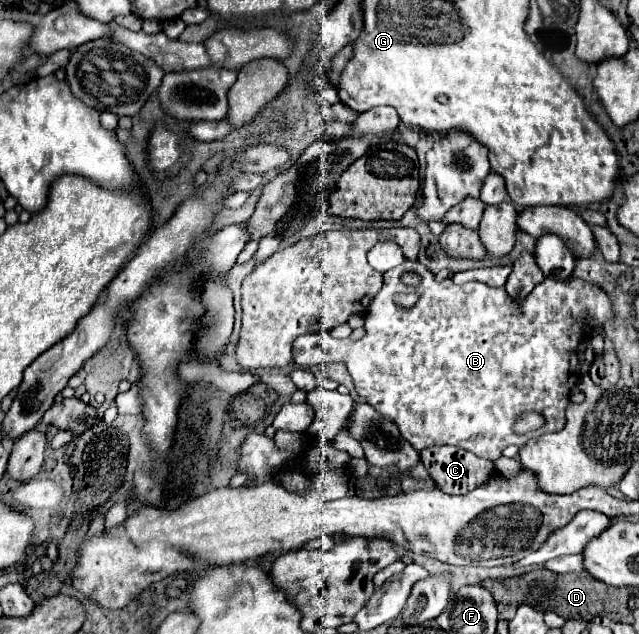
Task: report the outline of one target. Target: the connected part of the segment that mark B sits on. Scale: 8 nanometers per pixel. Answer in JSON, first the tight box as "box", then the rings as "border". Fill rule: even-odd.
{"box":[339,258,615,462],"border":[[[405,258],[403,264],[385,272],[383,290],[371,300],[369,312],[365,316],[363,338],[357,342],[351,341],[351,346],[341,348],[339,360],[347,364],[357,394],[365,396],[381,416],[393,420],[403,438],[411,442],[419,452],[429,446],[451,444],[469,450],[479,458],[495,462],[509,444],[523,446],[531,438],[537,438],[545,432],[557,432],[565,426],[565,408],[567,404],[571,404],[571,354],[591,332],[587,330],[591,328],[591,320],[605,324],[613,318],[615,312],[607,292],[579,278],[571,278],[569,282],[545,278],[519,306],[503,286],[491,288],[489,284],[479,282],[455,286],[451,278],[437,282],[435,274],[427,266]],[[403,272],[419,274],[423,278],[421,286],[405,286],[401,282]],[[399,286],[405,286],[407,294],[419,294],[415,306],[403,308],[395,304],[393,296],[401,290]],[[531,410],[541,412],[547,418],[545,426],[517,436],[513,432],[515,422],[521,418],[521,414]]]}

